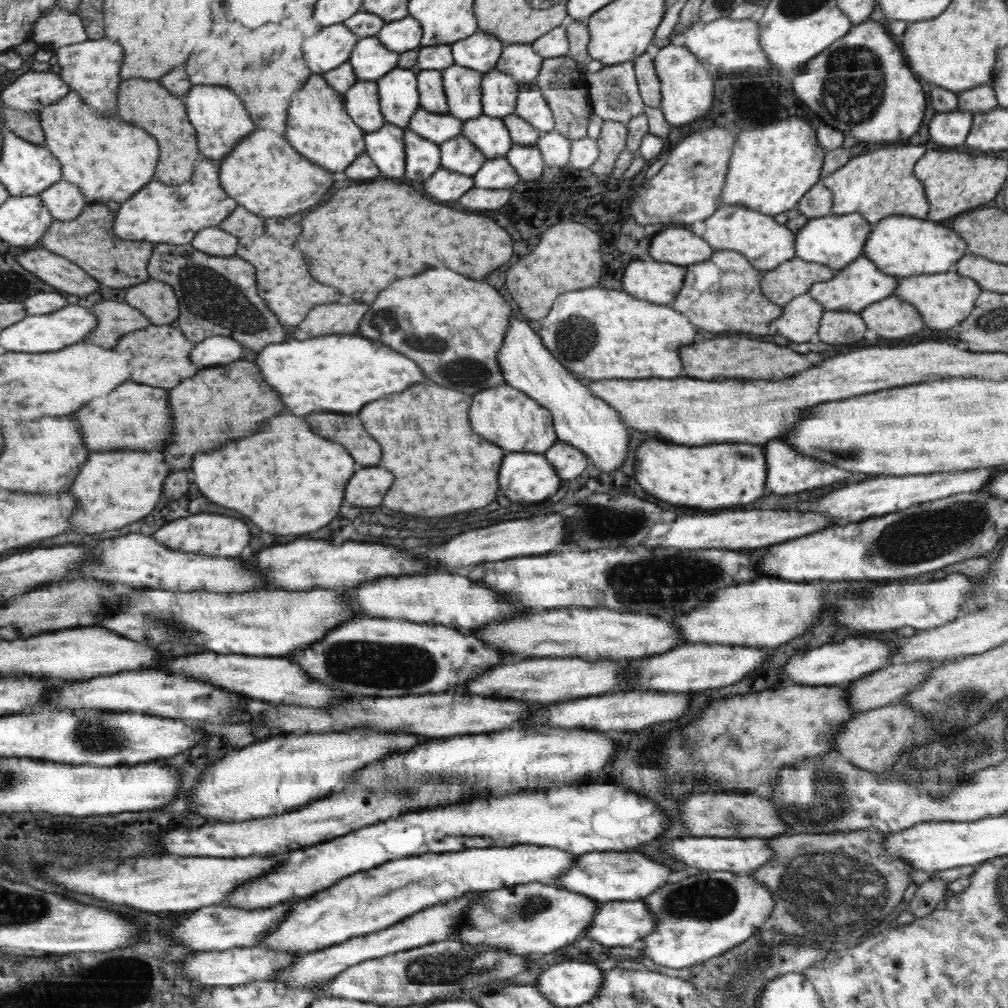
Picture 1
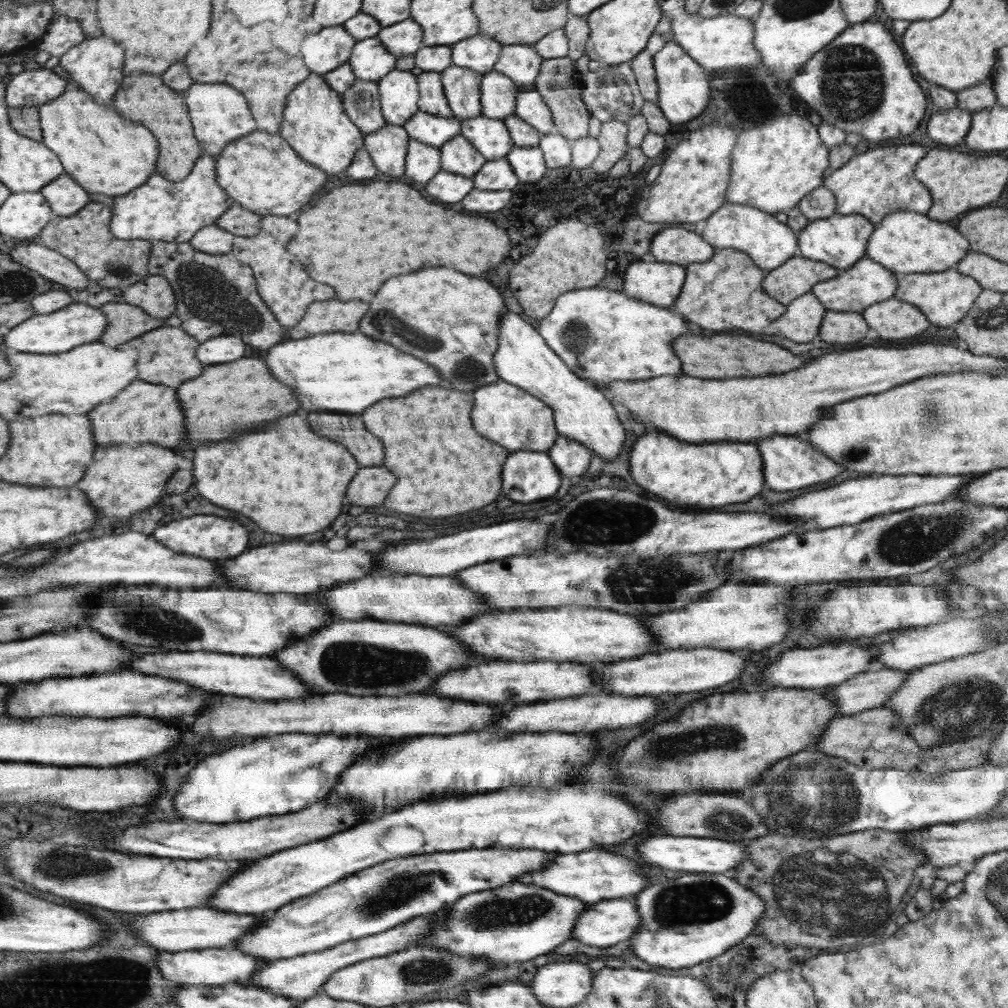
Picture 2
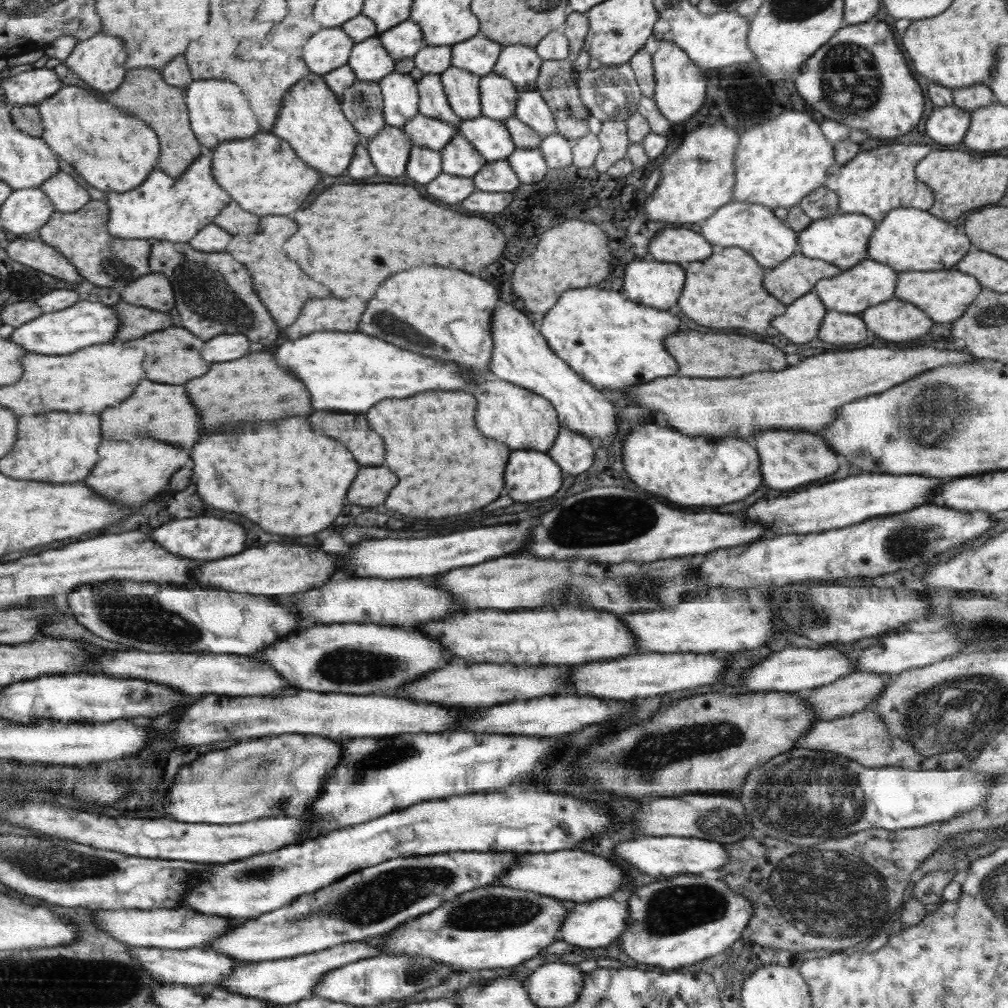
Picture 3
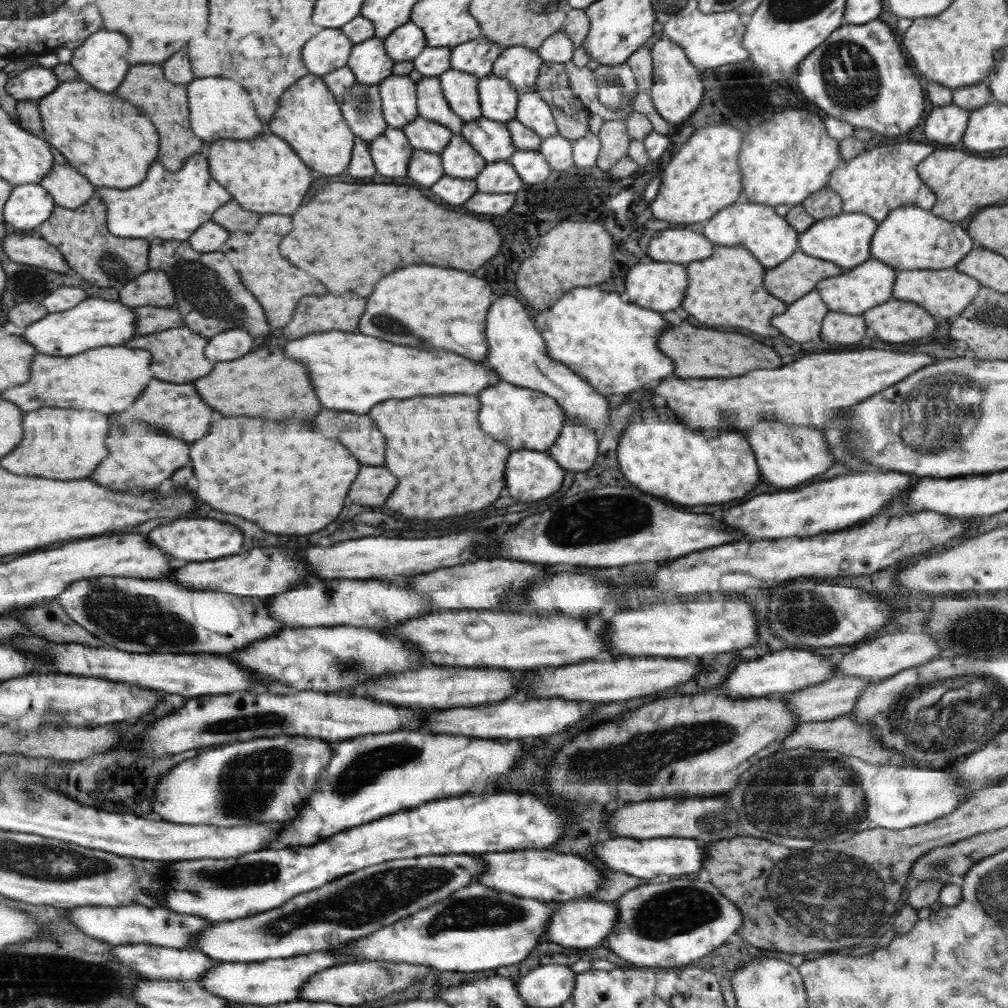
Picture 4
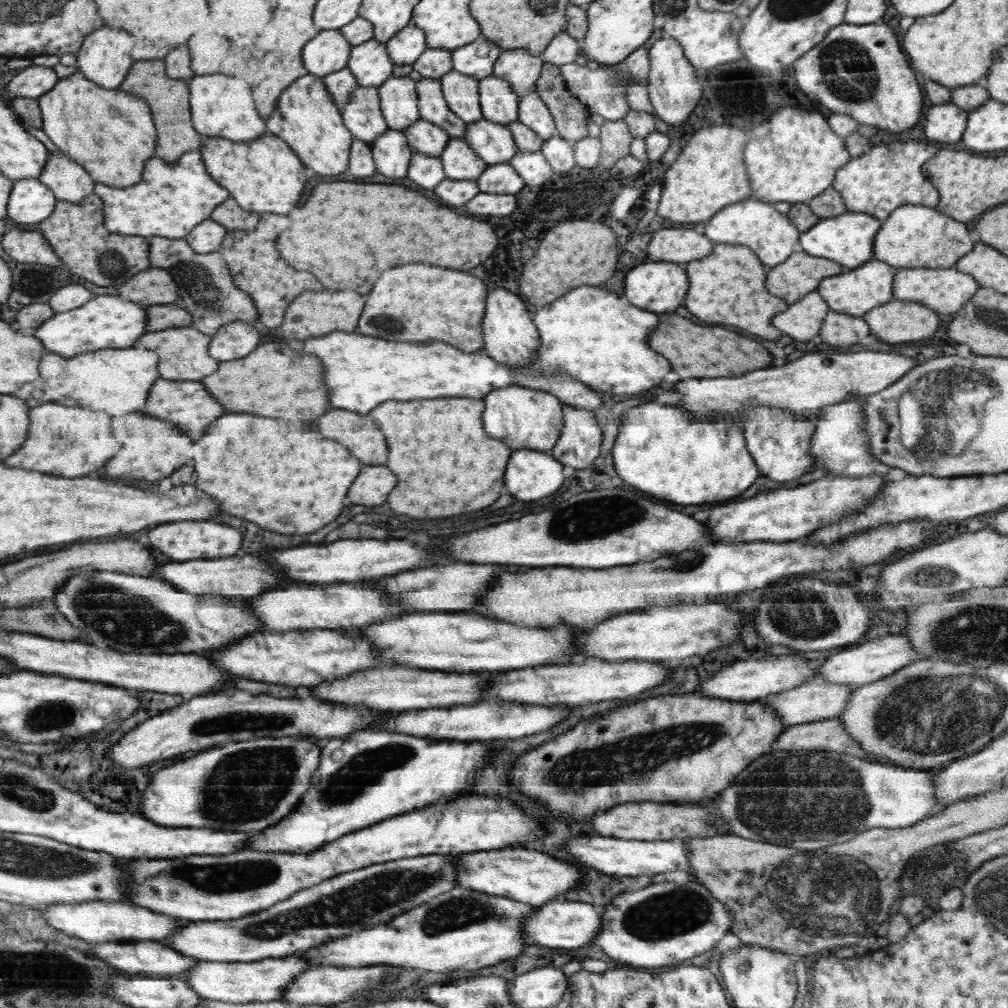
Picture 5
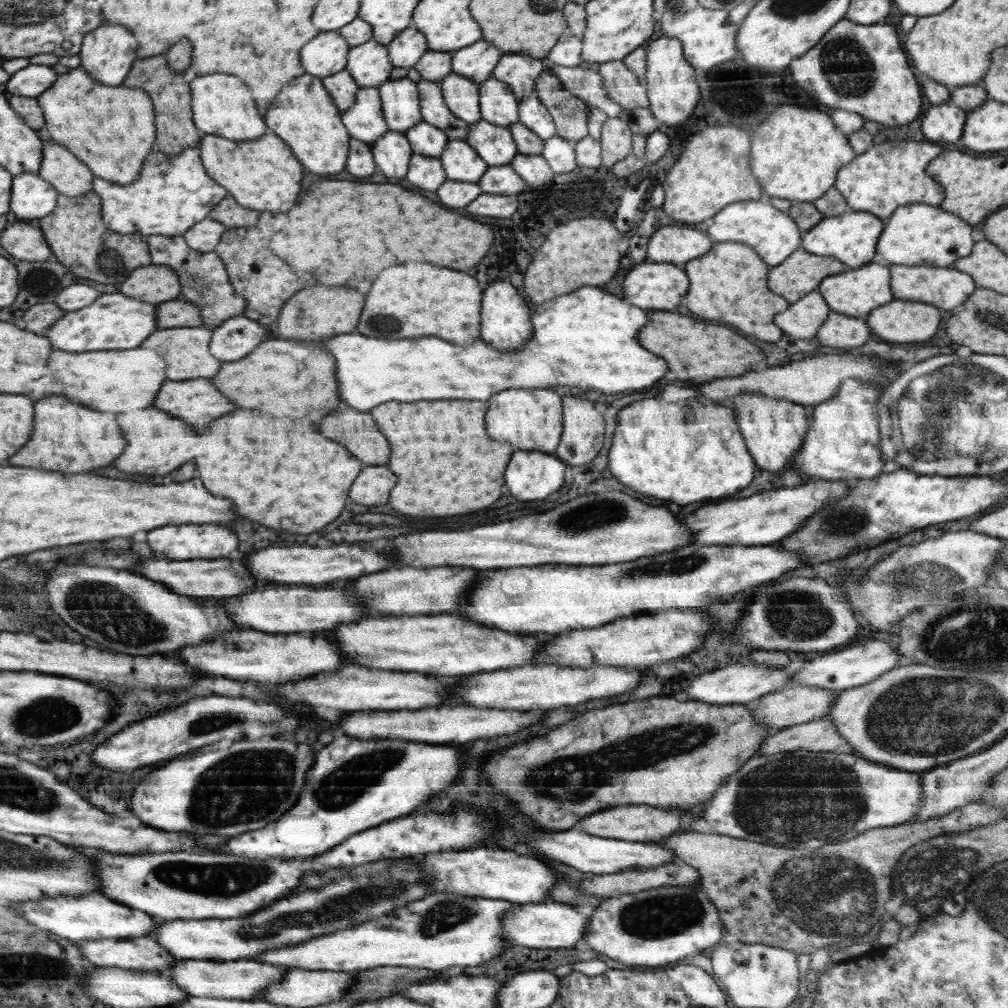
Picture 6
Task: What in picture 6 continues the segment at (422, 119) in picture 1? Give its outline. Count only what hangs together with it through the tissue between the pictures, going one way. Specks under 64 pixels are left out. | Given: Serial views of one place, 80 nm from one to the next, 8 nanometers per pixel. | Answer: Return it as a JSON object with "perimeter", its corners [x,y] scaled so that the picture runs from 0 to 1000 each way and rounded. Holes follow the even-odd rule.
{"perimeter":[[[416,121],[401,132],[411,151],[424,156],[437,156],[446,140],[441,130],[426,121]]]}

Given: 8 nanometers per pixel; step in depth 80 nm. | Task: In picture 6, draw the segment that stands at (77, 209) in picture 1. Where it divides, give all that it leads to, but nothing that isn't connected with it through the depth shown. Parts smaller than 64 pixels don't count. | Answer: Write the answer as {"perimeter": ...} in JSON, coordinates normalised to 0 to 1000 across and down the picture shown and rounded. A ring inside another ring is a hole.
{"perimeter":[[[45,140],[45,160],[42,164],[40,174],[48,181],[51,181],[61,192],[66,192],[67,194],[80,194],[92,188],[92,177],[94,174],[92,170],[85,165],[85,162],[72,152],[71,149],[67,149],[63,143],[53,140]]]}

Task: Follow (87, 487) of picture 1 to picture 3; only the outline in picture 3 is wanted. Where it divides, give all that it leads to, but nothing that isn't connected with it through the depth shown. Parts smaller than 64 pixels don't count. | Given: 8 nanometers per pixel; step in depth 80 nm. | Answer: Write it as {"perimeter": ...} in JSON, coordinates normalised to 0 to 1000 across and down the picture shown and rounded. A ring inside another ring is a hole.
{"perimeter":[[[151,435],[133,436],[133,438],[115,438],[115,437],[105,437],[101,438],[101,458],[97,458],[97,466],[91,466],[89,474],[85,474],[85,482],[93,482],[101,494],[109,494],[111,498],[121,498],[121,502],[141,502],[149,494],[153,494],[157,488],[164,485],[163,482],[171,476],[171,472],[176,466],[188,464],[192,468],[192,442],[190,450],[187,452],[181,444],[167,442],[163,438],[151,437]]]}

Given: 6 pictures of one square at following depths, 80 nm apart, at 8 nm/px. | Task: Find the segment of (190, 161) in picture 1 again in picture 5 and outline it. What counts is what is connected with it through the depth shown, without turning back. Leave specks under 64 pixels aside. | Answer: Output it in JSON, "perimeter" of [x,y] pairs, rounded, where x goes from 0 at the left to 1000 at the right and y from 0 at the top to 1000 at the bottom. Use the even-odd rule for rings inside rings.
{"perimeter":[[[162,60],[136,61],[128,69],[127,76],[121,80],[118,88],[129,89],[129,93],[140,94],[140,97],[143,97],[151,106],[157,128],[157,153],[153,155],[175,163],[183,152],[199,149],[201,135],[198,135],[194,128],[190,129],[191,121],[188,121],[188,83],[185,83],[183,87],[183,80],[169,77]],[[183,97],[185,97],[185,113],[183,113]]]}

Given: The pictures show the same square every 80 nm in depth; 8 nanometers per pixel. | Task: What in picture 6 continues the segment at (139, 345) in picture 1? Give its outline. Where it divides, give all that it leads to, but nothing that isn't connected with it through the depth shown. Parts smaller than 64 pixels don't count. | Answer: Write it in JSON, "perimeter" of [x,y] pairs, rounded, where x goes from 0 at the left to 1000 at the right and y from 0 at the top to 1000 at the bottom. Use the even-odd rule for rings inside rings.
{"perimeter":[[[200,323],[177,324],[163,327],[157,325],[145,335],[144,339],[145,343],[149,343],[157,351],[161,351],[161,355],[169,363],[177,363],[177,365],[165,367],[165,371],[169,371],[169,377],[188,377],[188,375],[206,375],[206,373],[212,373],[218,367],[218,363],[220,363],[219,356],[212,355],[212,352],[208,351],[207,348],[210,333],[210,328]]]}

